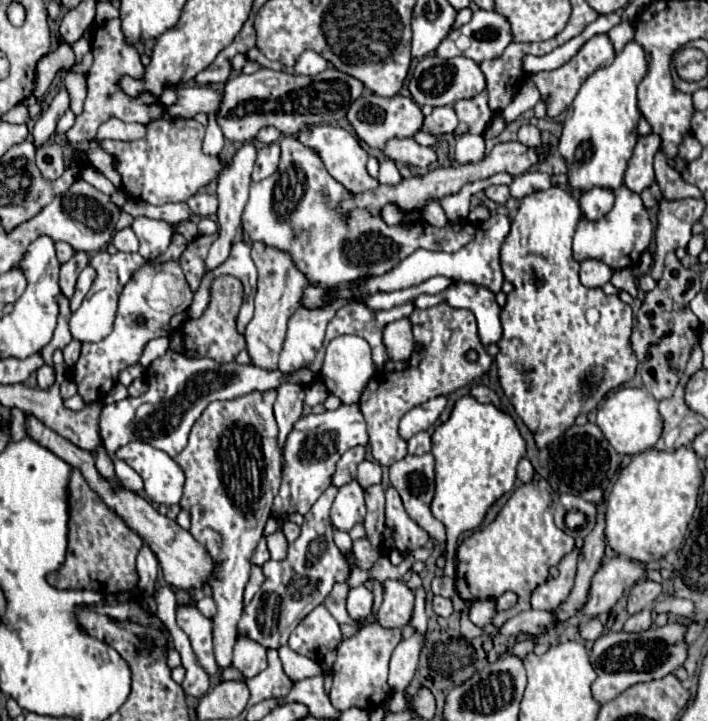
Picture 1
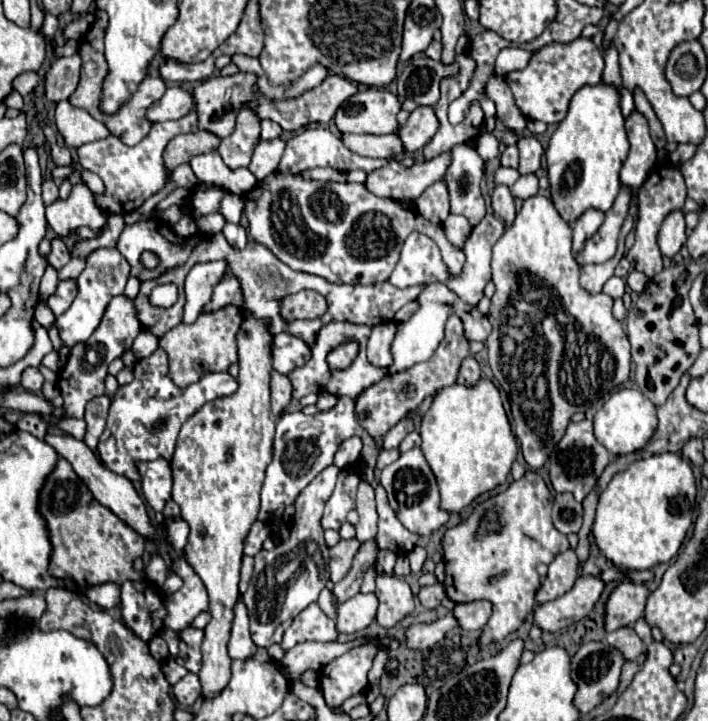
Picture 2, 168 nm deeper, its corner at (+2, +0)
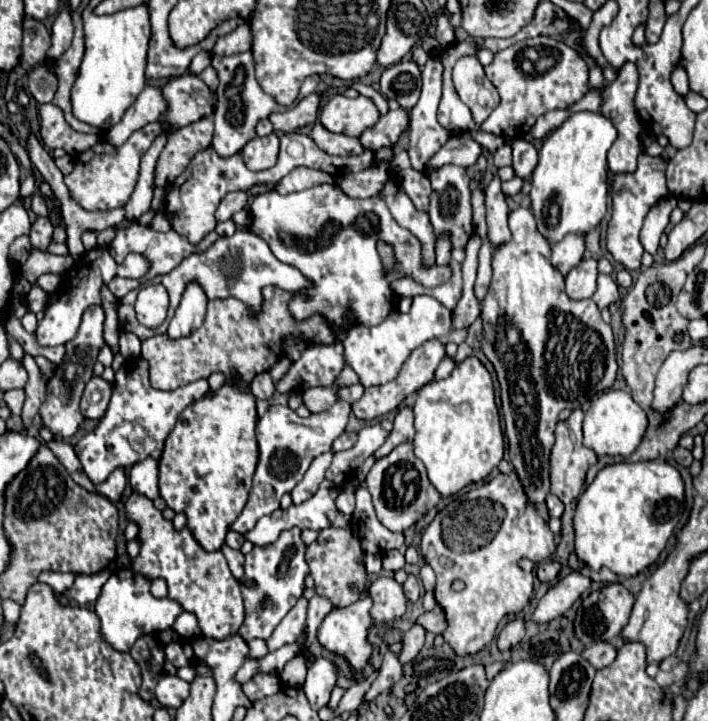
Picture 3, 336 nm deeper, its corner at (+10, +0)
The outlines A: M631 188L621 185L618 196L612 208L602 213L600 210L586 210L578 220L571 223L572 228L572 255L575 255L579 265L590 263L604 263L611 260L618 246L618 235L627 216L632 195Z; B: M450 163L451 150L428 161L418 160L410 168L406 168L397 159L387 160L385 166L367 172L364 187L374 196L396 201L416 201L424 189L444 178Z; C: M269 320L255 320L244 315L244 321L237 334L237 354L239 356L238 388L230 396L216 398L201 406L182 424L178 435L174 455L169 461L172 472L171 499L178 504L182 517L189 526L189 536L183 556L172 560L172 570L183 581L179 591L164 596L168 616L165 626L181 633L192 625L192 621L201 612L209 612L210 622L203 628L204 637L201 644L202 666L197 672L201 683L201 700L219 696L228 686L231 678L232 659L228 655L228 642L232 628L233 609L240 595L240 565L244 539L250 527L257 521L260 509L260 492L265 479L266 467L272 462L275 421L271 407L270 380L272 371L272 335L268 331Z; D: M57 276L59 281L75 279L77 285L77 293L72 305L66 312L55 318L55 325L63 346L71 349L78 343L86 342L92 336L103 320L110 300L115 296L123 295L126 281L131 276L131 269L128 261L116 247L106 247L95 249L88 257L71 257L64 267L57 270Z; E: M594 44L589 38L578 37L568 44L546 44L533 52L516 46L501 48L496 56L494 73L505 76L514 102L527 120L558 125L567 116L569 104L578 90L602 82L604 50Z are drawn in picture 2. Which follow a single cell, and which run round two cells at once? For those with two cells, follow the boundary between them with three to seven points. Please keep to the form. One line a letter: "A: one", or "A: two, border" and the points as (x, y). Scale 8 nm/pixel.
A: two, border (605, 213), (599, 227), (585, 241), (584, 246), (576, 255)
B: one
C: two, border (184, 554), (184, 558), (205, 587), (209, 611)
D: two, border (85, 257), (84, 267), (75, 279)
E: two, border (532, 52), (529, 60), (523, 67), (508, 71), (504, 75)

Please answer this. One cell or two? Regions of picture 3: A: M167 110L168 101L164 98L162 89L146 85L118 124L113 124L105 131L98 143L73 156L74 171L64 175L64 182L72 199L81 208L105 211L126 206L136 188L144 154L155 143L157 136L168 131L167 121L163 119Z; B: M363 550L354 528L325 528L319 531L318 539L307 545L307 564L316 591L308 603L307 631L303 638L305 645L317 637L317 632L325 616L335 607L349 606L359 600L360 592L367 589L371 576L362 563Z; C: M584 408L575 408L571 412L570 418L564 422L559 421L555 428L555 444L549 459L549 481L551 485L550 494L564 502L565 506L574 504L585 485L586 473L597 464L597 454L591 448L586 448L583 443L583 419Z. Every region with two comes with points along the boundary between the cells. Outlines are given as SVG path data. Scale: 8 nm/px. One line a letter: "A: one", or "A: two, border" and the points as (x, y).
A: two, border (162, 119), (151, 121), (136, 129), (120, 145), (112, 144), (101, 138)
B: two, border (316, 594), (325, 595), (334, 607)
C: one

